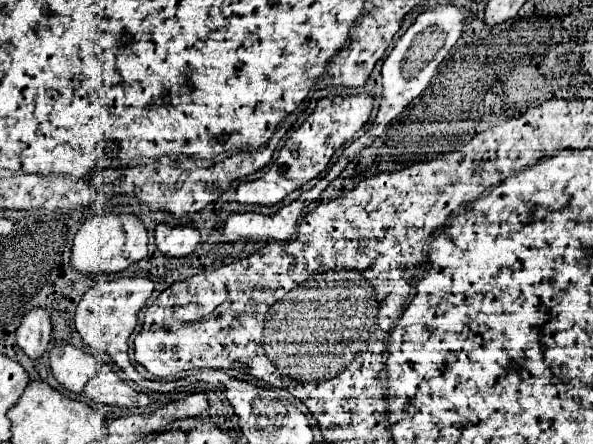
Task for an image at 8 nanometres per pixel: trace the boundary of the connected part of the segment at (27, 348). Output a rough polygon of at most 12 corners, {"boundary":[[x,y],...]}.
{"boundary":[[30,308],[16,330],[18,346],[40,358],[52,338],[44,308]]}

